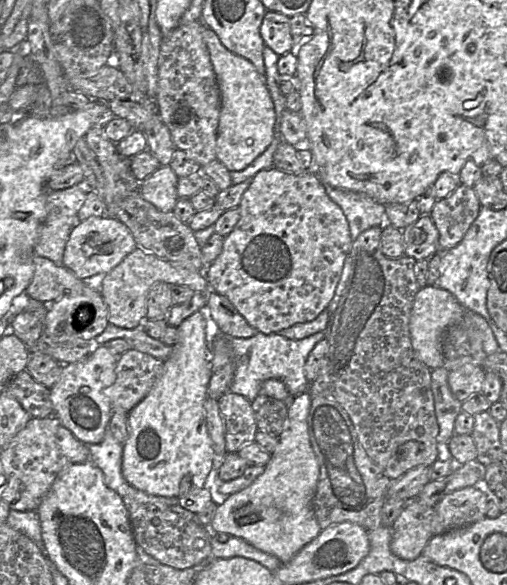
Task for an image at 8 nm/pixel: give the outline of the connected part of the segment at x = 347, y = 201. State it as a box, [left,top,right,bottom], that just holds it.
[324,185,386,241]

